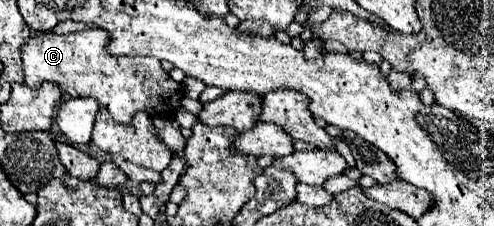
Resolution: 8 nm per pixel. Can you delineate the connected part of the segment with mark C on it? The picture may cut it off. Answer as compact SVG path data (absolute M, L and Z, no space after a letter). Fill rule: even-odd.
M91 28L91 30L71 32L71 34L51 34L51 32L45 32L39 36L33 34L29 42L23 44L23 50L21 50L23 68L25 68L25 84L29 88L39 88L45 80L49 80L59 84L59 88L67 92L69 96L91 96L99 102L101 108L109 110L111 116L123 124L129 124L139 110L145 110L149 116L155 116L155 114L171 114L177 108L181 108L181 98L183 98L181 84L169 78L169 74L161 68L159 60L111 56L105 50L107 42L109 42L109 36L101 28Z

